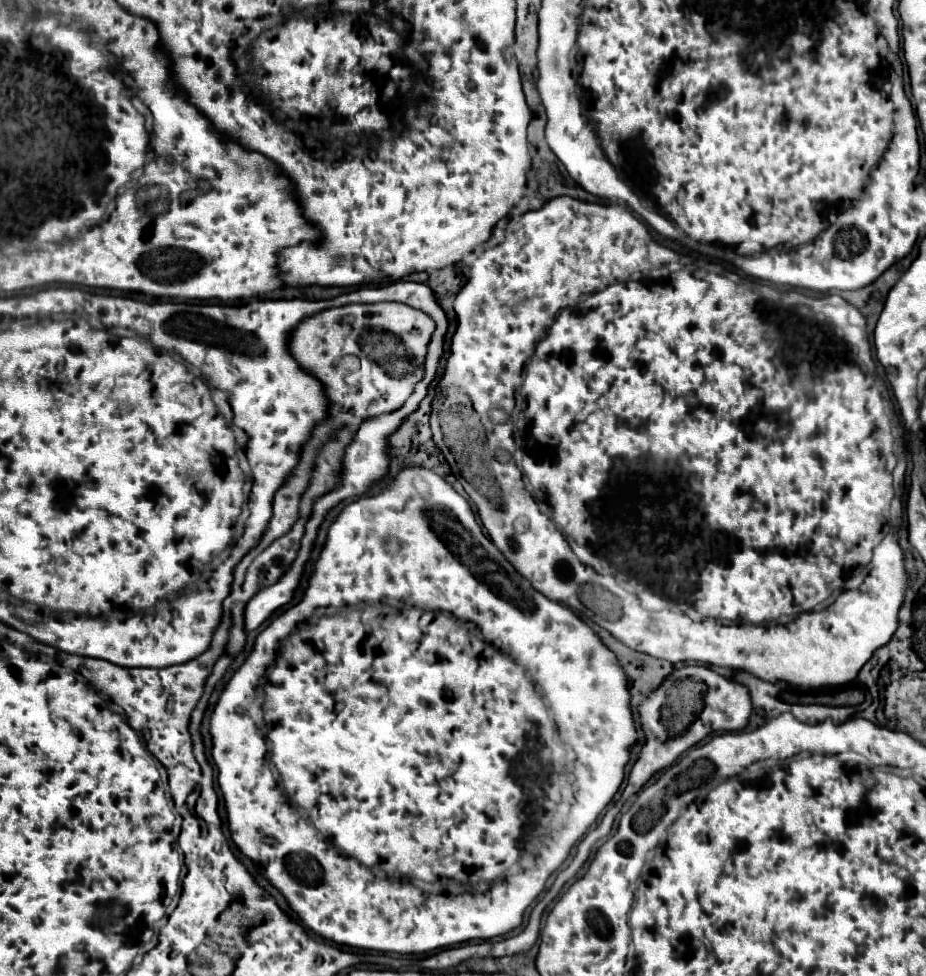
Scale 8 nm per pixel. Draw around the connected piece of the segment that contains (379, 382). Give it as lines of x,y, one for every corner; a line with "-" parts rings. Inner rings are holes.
399,302
347,304
347,306
339,306
339,308
327,308
323,312
317,312
313,316
307,316
305,320
301,320
289,334
289,352
305,372
313,374
323,384
325,396
329,400
327,414
331,418
361,418
361,422
363,422
365,418
373,418
373,416
401,408
403,402
411,396
415,382
423,374
421,360
425,360
427,344
431,340
429,332
433,332
433,330
435,328
433,328
431,318
407,304
399,304
-
411,324
415,324
415,328
419,328
417,336
411,334
-
365,328
381,328
383,332
393,332
409,348
409,352
413,352
413,356
417,356
419,366
413,368
413,372
409,376
403,376
401,380
393,380
393,376
385,376
385,372
381,372
381,368
377,368
377,364
373,364
369,358
361,356
359,338
363,336
-
351,354
361,360
361,368
359,368
357,376
343,378
337,364
341,362
343,356
351,356

